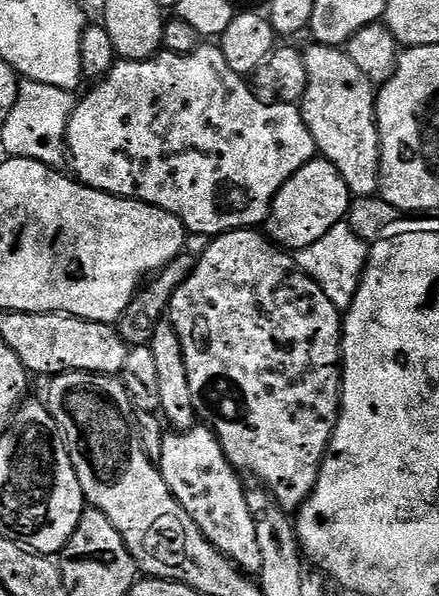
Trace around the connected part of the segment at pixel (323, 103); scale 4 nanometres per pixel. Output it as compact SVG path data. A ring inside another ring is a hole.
M317 43L311 44L311 46L311 49L309 50L307 48L304 53L304 65L308 71L308 87L302 96L300 108L304 123L314 140L314 148L325 160L332 163L332 167L336 167L336 171L340 171L340 175L348 187L351 198L375 196L380 189L380 163L382 162L382 146L380 145L380 135L378 134L378 107L376 104L375 86L371 85L368 75L364 75L364 71L360 71L360 67L356 67L356 63L352 63L352 59L348 59L345 48L336 45L320 45Z

